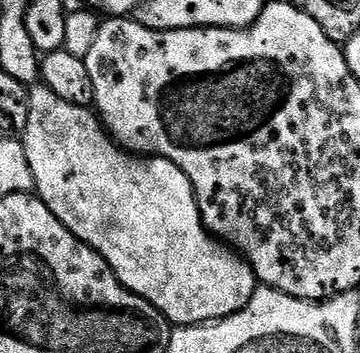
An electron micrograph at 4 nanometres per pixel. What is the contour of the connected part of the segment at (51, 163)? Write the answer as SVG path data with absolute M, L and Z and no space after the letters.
M46 84L39 85L36 87L33 85L28 96L30 116L28 117L28 126L22 135L22 141L26 148L27 159L30 160L32 175L36 180L35 193L48 205L50 212L54 212L54 216L58 216L58 220L62 220L62 224L71 234L78 236L85 244L98 251L108 261L108 266L116 273L118 280L127 290L142 296L150 305L158 308L158 312L162 312L167 316L169 322L177 327L215 324L222 318L229 318L232 314L238 313L252 299L254 292L258 288L256 273L253 272L251 264L244 261L243 257L237 254L231 246L209 234L208 229L204 226L204 217L200 214L200 206L196 203L194 188L190 184L190 180L182 172L182 168L178 168L165 158L137 156L125 150L108 133L99 117L91 109L70 104L66 100L59 98Z

